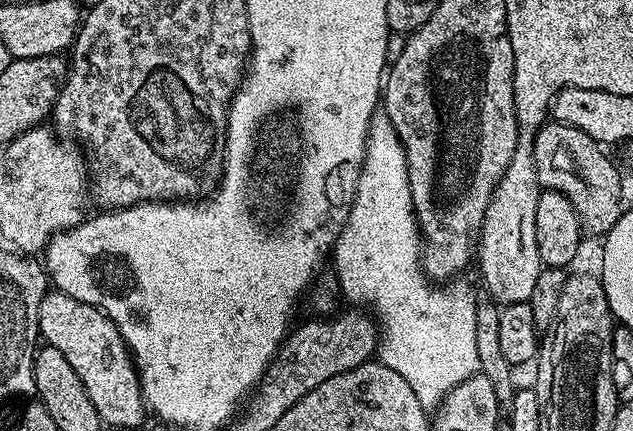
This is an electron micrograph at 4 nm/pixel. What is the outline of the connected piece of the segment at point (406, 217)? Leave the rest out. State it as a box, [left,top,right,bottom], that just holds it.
[331,111,479,411]

